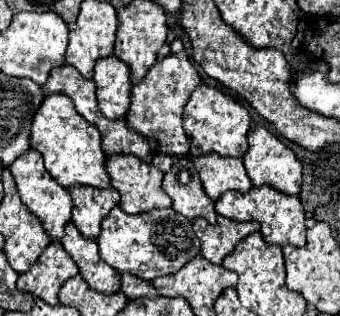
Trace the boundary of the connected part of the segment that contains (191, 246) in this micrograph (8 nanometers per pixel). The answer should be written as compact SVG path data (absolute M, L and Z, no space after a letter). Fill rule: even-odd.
M121 207L111 209L111 213L101 223L97 245L99 257L107 265L119 273L131 273L145 281L153 281L161 275L173 275L195 255L199 255L199 239L191 229L191 221L181 213L175 213L171 207L139 215L127 215L121 211Z

